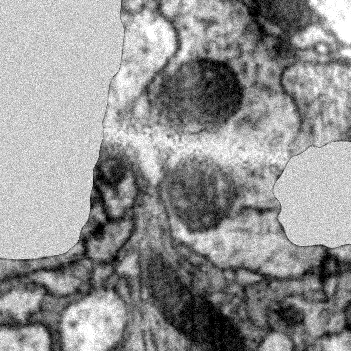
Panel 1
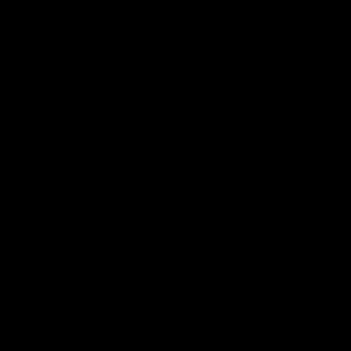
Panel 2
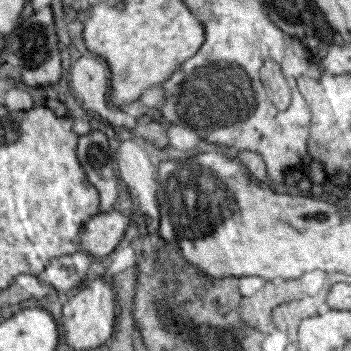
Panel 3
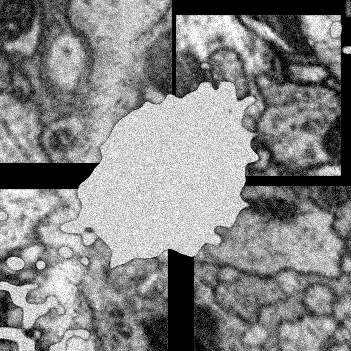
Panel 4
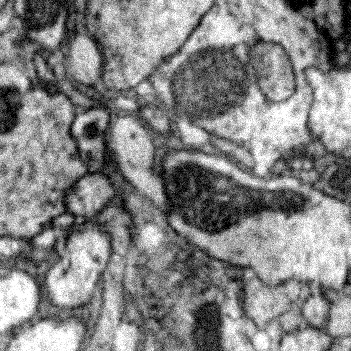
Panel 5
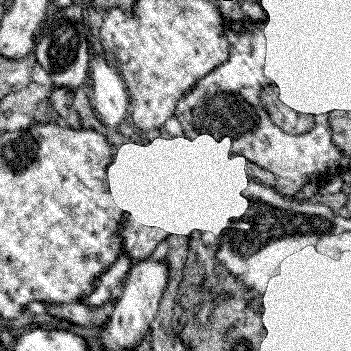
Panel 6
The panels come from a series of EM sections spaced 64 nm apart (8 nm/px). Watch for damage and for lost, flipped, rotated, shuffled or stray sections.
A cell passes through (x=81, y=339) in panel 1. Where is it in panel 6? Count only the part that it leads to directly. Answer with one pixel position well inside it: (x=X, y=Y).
(x=135, y=314)

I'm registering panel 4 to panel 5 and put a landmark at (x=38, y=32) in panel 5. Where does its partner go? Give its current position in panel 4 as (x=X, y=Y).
(x=14, y=33)

